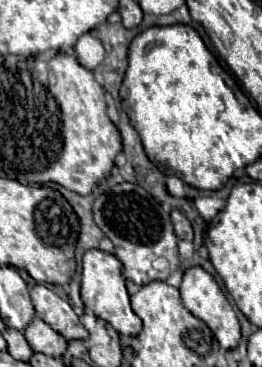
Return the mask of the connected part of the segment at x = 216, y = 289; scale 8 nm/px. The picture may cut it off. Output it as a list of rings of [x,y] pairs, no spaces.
[[[190,268],[184,272],[182,284],[180,284],[180,296],[184,306],[202,322],[208,324],[208,328],[214,332],[220,348],[224,350],[234,350],[240,344],[240,322],[236,318],[236,312],[232,310],[228,298],[222,294],[220,286],[216,284],[216,280],[202,268]]]

